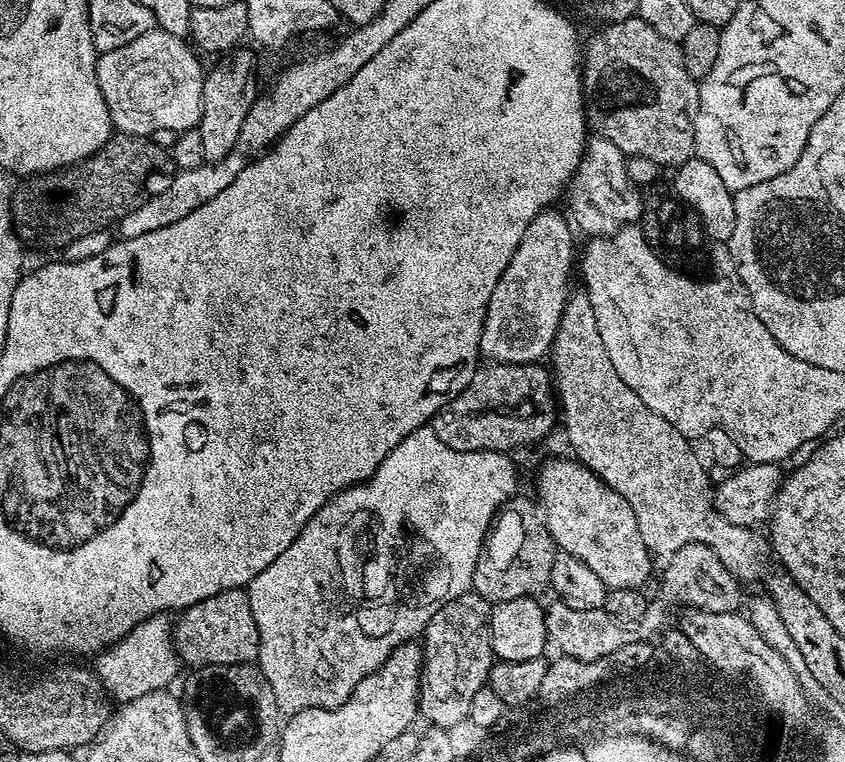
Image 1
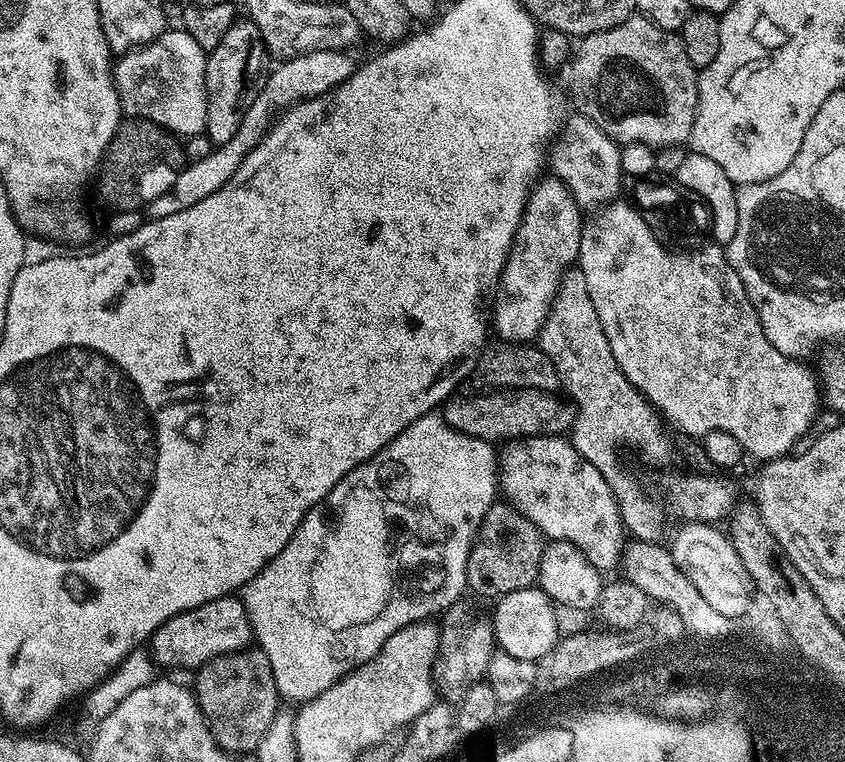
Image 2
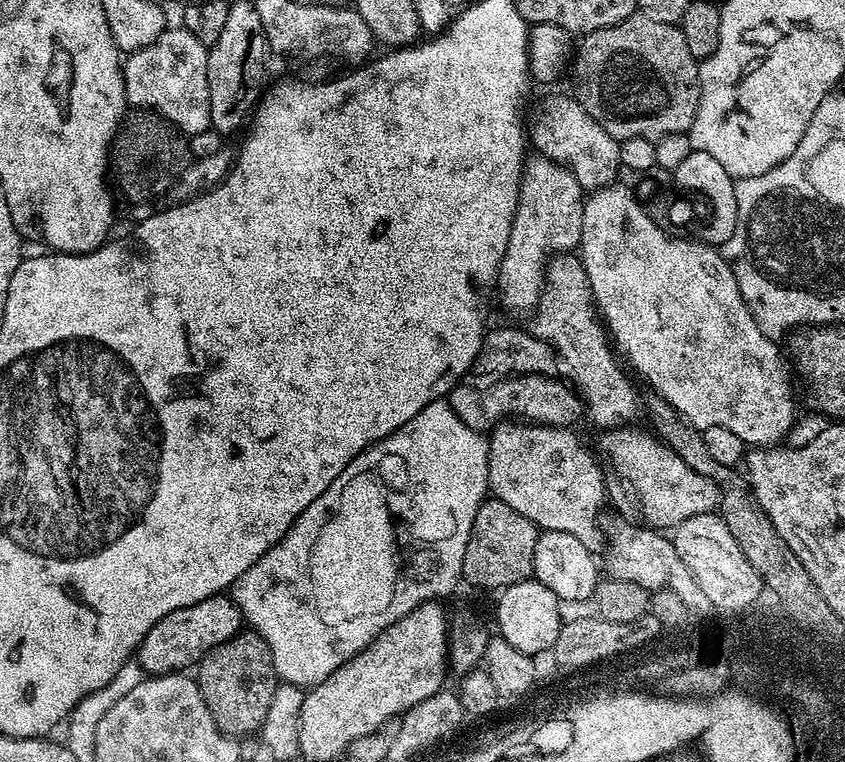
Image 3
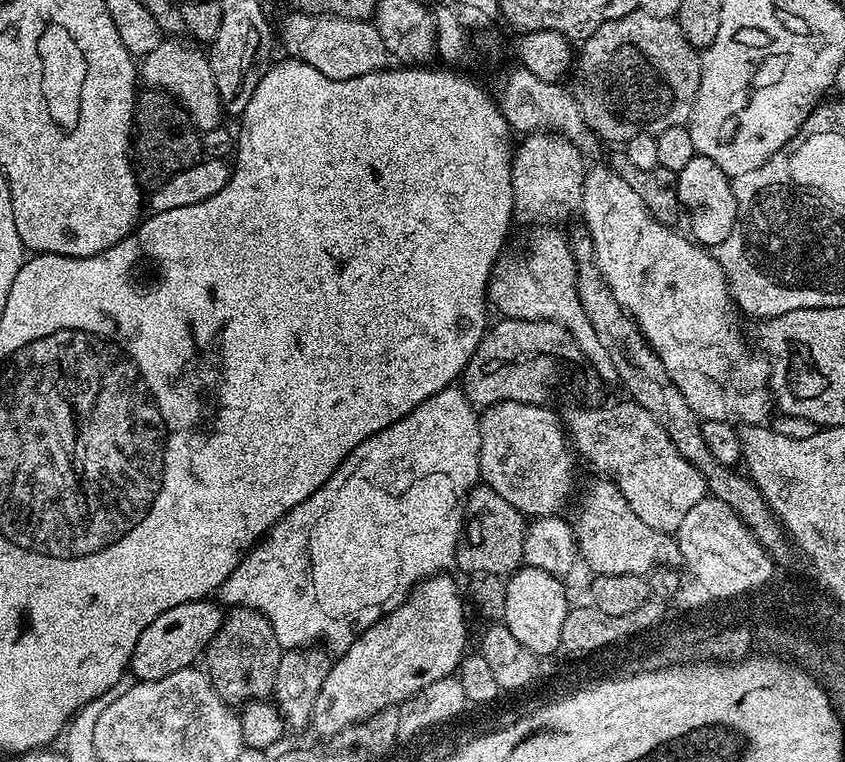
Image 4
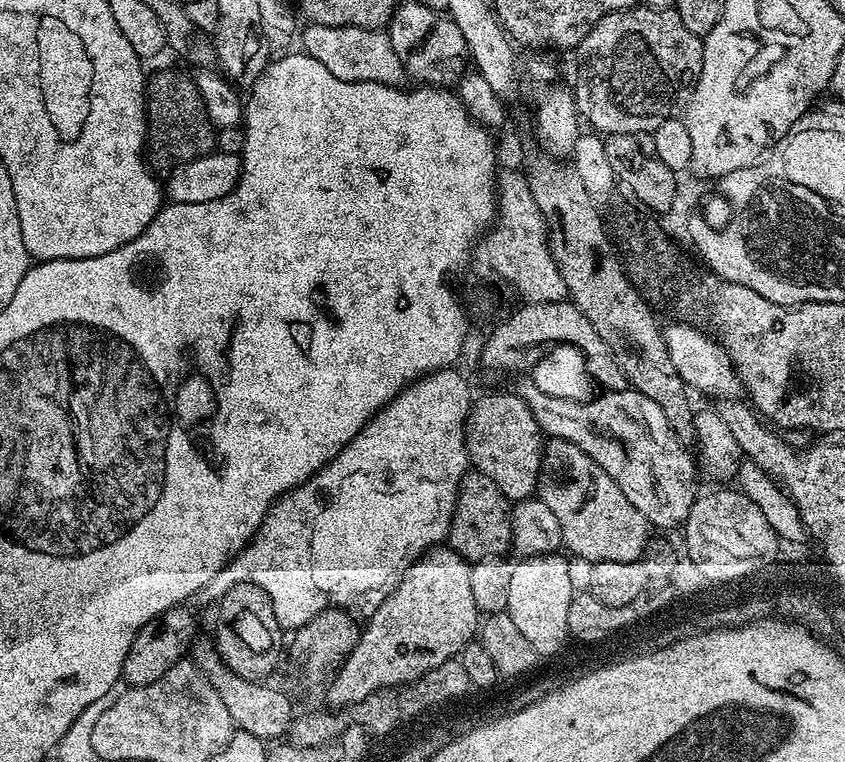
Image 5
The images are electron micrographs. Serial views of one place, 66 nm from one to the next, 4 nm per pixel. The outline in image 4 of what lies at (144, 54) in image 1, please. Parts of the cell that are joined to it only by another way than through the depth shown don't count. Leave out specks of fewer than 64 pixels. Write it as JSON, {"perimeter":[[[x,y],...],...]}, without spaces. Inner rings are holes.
{"perimeter":[[[180,38],[161,39],[160,45],[150,50],[150,54],[139,61],[139,79],[143,83],[144,80],[148,83],[145,85],[167,92],[169,96],[175,98],[186,113],[187,119],[191,120],[201,133],[214,130],[225,123],[226,113],[220,101],[218,86],[214,86],[214,74],[210,70],[210,62],[207,55],[195,43],[183,44],[182,41]]]}

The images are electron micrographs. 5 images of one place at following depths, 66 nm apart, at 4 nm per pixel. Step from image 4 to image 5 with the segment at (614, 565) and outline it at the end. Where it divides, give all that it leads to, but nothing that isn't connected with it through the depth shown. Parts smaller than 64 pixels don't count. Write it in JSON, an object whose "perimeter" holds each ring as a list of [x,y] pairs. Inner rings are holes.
{"perimeter":[[[555,438],[545,443],[538,496],[550,506],[554,518],[558,518],[563,547],[569,548],[578,559],[592,564],[625,564],[645,555],[650,543],[648,519],[630,506],[630,498],[618,490],[618,482],[578,446]]]}

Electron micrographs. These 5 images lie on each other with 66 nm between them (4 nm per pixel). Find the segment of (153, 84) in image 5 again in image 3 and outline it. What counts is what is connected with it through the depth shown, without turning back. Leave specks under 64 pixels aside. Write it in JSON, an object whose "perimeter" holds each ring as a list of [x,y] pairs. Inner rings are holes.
{"perimeter":[[[151,110],[133,111],[121,123],[116,138],[110,145],[110,164],[114,169],[115,175],[116,172],[120,175],[120,188],[124,191],[125,198],[128,199],[126,201],[148,202],[151,201],[151,196],[156,196],[159,192],[166,191],[171,184],[173,187],[194,159],[192,151],[188,149],[188,142],[189,137],[181,134],[160,113]]]}

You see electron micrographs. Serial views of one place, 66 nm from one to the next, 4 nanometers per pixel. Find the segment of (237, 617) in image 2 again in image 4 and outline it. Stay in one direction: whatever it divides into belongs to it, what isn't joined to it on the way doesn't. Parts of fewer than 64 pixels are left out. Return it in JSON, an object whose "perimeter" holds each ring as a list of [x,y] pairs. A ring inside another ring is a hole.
{"perimeter":[[[211,599],[191,600],[182,602],[166,614],[158,614],[146,630],[142,630],[142,638],[138,638],[138,646],[134,646],[131,675],[137,681],[157,680],[166,678],[166,674],[174,674],[183,668],[193,667],[205,655],[205,648],[211,639],[218,634],[226,615],[225,609],[219,603],[211,604]]]}

